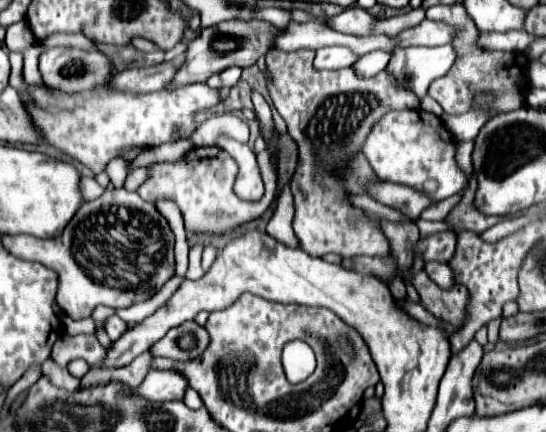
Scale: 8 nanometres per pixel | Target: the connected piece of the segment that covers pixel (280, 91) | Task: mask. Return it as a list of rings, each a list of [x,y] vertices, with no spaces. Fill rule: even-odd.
[[[274,49],[266,54],[265,61],[272,77],[268,85],[269,95],[286,121],[288,133],[296,141],[300,155],[290,183],[296,209],[292,227],[300,241],[300,249],[312,257],[324,257],[328,253],[338,253],[340,257],[390,255],[390,243],[378,221],[364,217],[360,209],[352,209],[346,203],[346,191],[330,175],[330,169],[340,159],[360,151],[368,131],[384,113],[394,109],[416,109],[418,97],[410,89],[404,89],[404,85],[392,85],[388,71],[380,71],[376,77],[362,81],[352,67],[318,71],[312,65],[312,49],[289,53]]]

